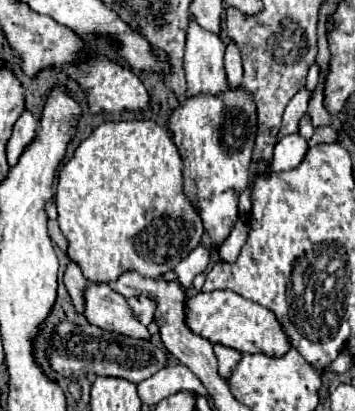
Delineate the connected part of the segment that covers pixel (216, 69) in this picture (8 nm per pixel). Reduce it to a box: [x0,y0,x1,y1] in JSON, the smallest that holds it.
[184,22,228,94]

